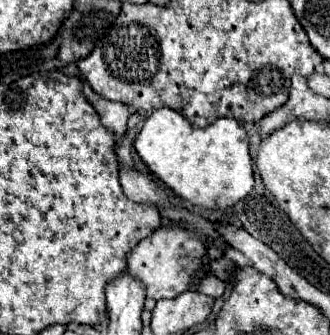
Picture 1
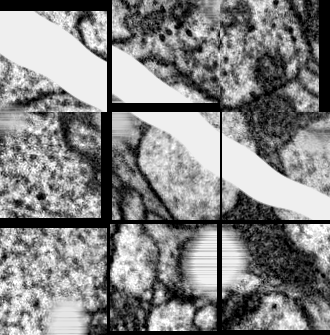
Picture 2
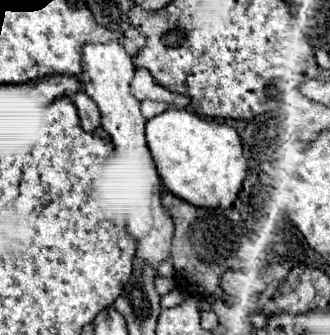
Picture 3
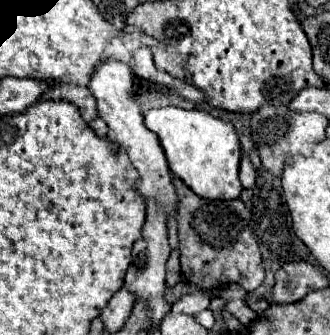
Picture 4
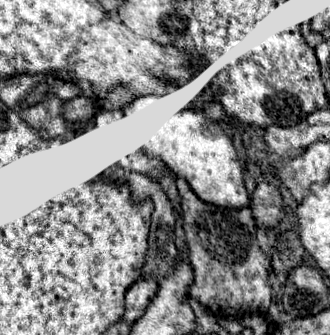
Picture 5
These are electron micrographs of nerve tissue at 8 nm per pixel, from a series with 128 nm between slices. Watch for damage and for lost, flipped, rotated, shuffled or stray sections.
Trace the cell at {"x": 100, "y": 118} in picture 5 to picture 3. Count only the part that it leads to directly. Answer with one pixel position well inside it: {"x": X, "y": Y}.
{"x": 108, "y": 71}

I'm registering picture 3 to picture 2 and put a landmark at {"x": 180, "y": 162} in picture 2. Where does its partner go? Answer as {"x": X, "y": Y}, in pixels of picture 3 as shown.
{"x": 188, "y": 151}

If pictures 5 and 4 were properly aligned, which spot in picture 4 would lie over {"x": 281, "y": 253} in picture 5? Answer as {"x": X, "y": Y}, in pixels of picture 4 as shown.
{"x": 270, "y": 234}

